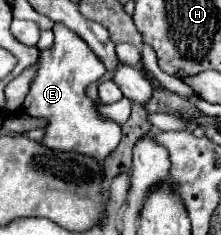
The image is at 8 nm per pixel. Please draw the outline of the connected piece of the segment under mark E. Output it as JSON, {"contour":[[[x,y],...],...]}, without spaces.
{"contour":[[[54,23],[52,31],[54,31],[54,45],[50,49],[46,49],[46,51],[40,53],[40,59],[38,59],[38,75],[32,81],[30,91],[26,95],[24,111],[28,115],[32,115],[32,117],[44,117],[44,119],[50,121],[50,125],[46,127],[46,137],[42,141],[46,147],[56,149],[56,151],[80,151],[84,155],[92,155],[94,159],[104,161],[116,149],[116,145],[120,143],[122,131],[120,131],[120,125],[118,123],[100,121],[100,117],[96,117],[96,109],[94,109],[96,107],[96,101],[88,99],[84,95],[84,89],[92,81],[98,81],[106,73],[106,67],[92,53],[92,49],[74,31],[70,31],[64,23]]]}

